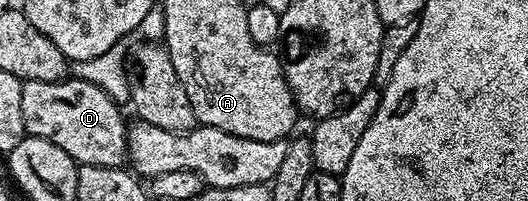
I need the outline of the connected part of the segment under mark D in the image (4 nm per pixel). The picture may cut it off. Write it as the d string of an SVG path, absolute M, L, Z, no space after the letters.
M68 78L58 80L57 82L37 82L36 80L22 81L23 89L21 90L21 118L23 119L23 130L26 135L36 136L37 138L45 138L49 142L53 142L53 146L61 146L61 150L65 150L65 154L69 154L69 158L73 158L75 163L88 164L89 166L101 166L102 168L118 168L127 160L127 130L128 121L123 121L123 116L119 113L120 105L113 98L109 98L109 94L105 94L105 90L101 90L101 86L93 86L93 82L81 80L78 78Z

